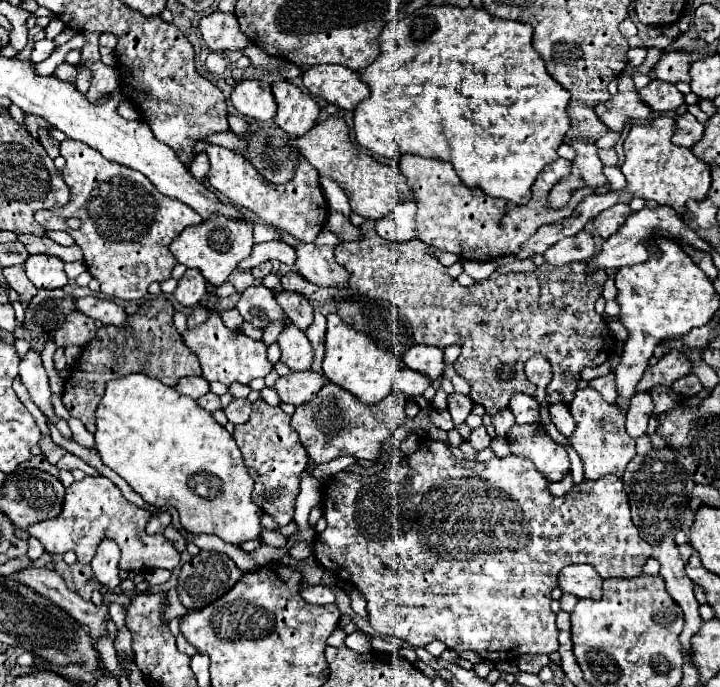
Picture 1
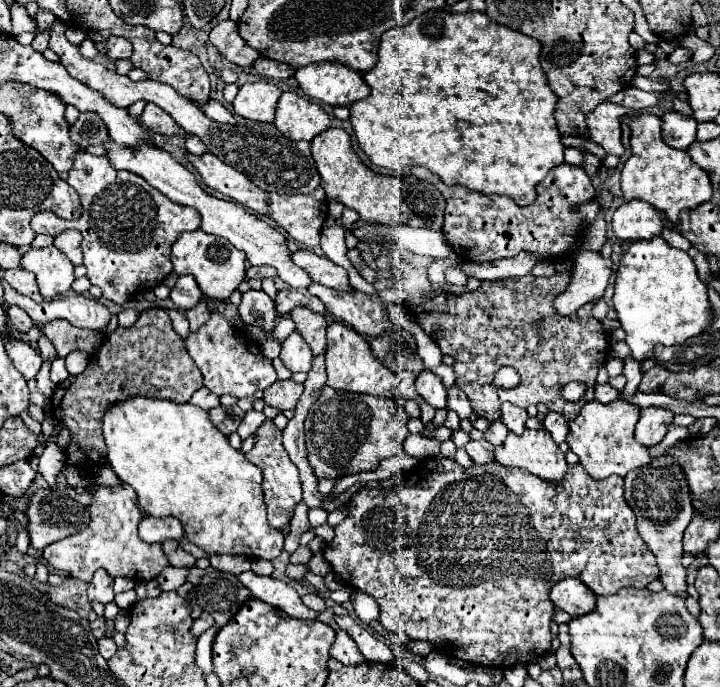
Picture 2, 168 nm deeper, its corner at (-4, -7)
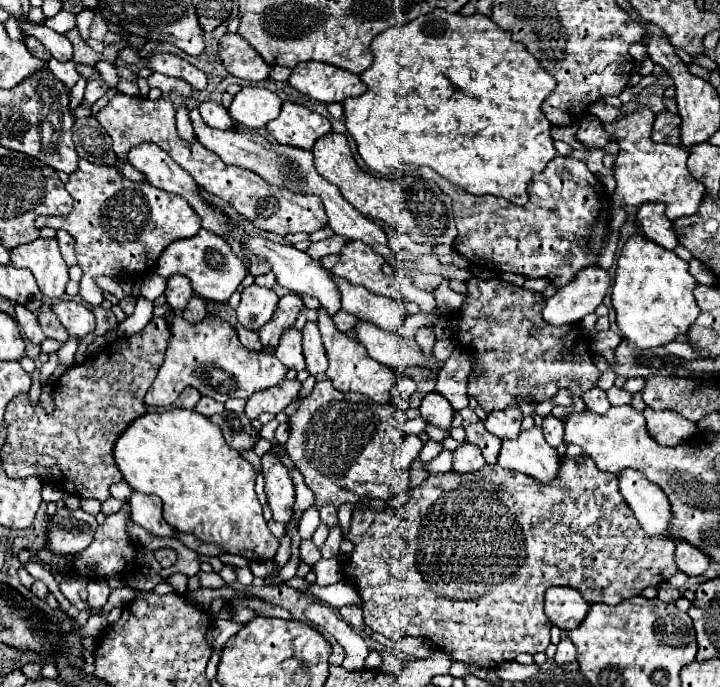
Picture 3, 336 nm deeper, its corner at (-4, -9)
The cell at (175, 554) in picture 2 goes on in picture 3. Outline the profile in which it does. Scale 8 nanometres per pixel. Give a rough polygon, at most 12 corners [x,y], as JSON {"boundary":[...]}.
{"boundary":[[160,548],[154,556],[168,568],[176,562],[176,552],[172,548]]}

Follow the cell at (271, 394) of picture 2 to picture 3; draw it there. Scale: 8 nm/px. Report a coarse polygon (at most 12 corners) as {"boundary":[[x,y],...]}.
{"boundary":[[298,380],[252,394],[246,414],[254,420],[262,412],[282,412],[300,392]]}

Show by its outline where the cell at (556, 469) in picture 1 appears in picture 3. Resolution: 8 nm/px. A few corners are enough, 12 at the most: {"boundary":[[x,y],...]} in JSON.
{"boundary":[[538,426],[502,440],[498,464],[550,482],[556,448]]}

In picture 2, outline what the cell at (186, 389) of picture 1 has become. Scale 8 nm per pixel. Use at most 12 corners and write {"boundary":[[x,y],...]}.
{"boundary":[[202,386],[192,394],[190,404],[202,410],[218,406],[220,400]]}

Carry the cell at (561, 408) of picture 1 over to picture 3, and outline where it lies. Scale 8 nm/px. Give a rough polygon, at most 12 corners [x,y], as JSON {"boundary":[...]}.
{"boundary":[[556,416],[542,422],[546,442],[558,448],[564,436],[564,422]]}

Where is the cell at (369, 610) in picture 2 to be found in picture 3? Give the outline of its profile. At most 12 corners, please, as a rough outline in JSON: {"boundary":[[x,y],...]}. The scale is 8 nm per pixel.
{"boundary":[[348,582],[314,584],[304,594],[328,606],[360,606],[360,594]]}

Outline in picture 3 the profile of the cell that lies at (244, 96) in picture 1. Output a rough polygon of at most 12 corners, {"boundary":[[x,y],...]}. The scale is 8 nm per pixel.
{"boundary":[[246,86],[228,112],[238,124],[264,128],[282,100],[262,86]]}

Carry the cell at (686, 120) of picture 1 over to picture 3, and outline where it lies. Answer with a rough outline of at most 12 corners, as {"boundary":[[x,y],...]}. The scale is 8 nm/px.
{"boundary":[[658,112],[652,140],[680,146],[680,116]]}

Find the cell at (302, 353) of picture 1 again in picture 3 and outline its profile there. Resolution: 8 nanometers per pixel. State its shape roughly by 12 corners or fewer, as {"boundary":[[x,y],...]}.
{"boundary":[[288,328],[276,348],[278,360],[304,370],[302,332]]}

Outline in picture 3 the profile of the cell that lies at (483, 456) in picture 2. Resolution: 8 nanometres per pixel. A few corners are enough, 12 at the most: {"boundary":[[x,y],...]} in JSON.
{"boundary":[[464,442],[452,452],[452,470],[476,472],[486,466],[480,448]]}

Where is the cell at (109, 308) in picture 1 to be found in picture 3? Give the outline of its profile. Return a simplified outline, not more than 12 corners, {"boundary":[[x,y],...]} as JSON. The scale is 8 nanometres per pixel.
{"boundary":[[78,302],[52,310],[72,338],[96,328],[92,310]]}

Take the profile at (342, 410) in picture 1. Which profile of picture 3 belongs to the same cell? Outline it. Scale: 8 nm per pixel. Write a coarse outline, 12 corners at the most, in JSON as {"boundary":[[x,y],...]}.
{"boundary":[[316,382],[284,444],[314,508],[392,498],[404,414]]}

